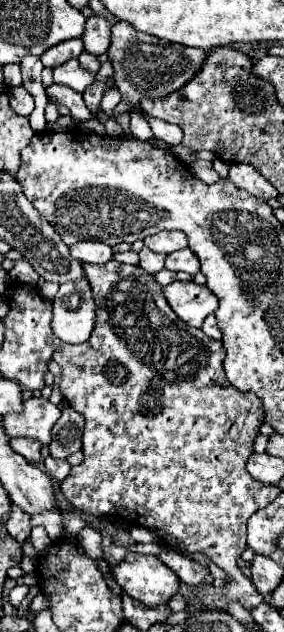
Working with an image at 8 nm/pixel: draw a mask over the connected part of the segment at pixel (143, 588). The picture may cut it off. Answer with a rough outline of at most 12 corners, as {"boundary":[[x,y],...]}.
{"boundary":[[126,554],[110,566],[132,598],[152,606],[178,592],[158,556]]}

